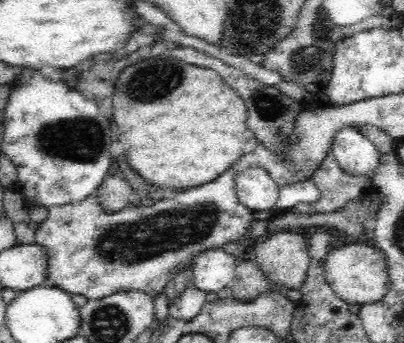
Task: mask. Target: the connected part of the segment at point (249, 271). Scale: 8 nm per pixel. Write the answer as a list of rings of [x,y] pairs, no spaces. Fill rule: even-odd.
[[[253,259],[237,263],[230,286],[233,298],[241,303],[254,302],[263,292],[272,289],[269,279]]]

